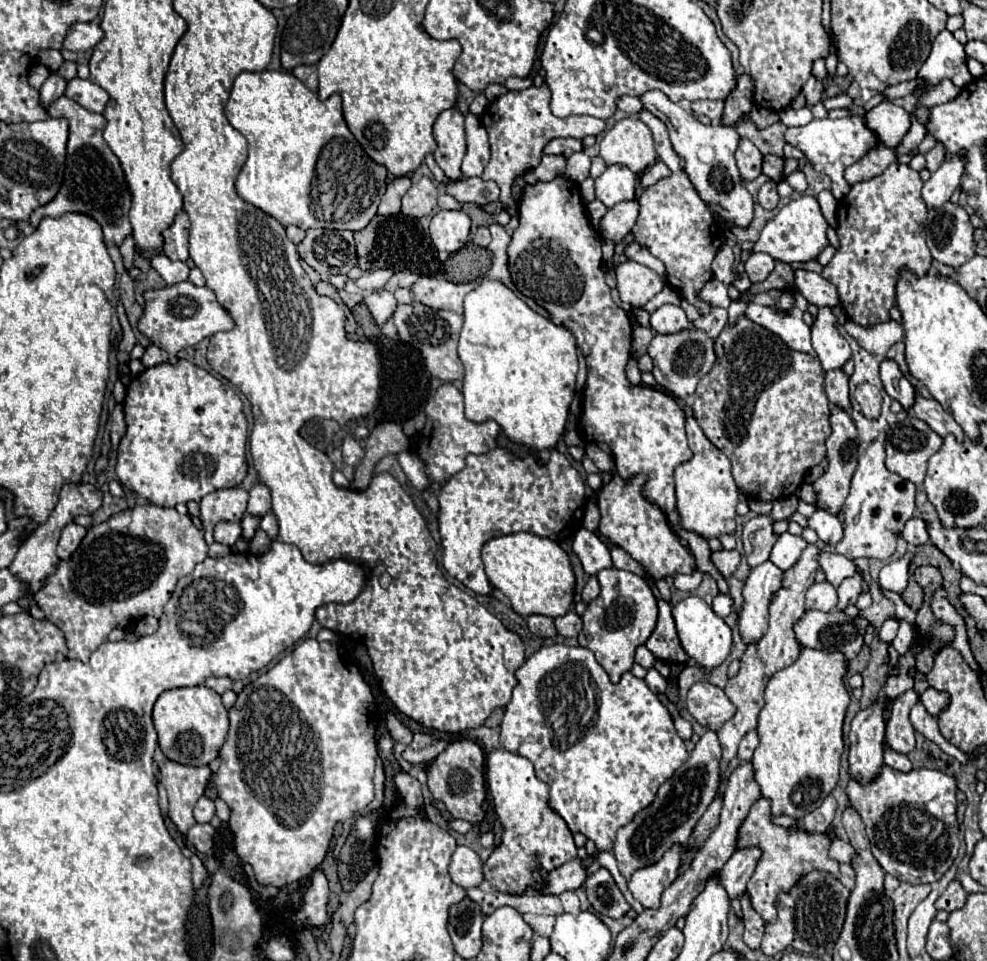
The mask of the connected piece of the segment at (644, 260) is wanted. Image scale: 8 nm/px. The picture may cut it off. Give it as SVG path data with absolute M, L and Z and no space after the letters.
M633 243L633 245L629 245L629 247L625 249L625 255L627 255L629 259L633 259L633 261L637 261L637 263L649 267L649 269L653 269L655 273L659 273L659 277L661 277L663 281L667 279L665 265L663 265L657 257L653 257L647 247L643 247L643 245L639 245L639 243Z

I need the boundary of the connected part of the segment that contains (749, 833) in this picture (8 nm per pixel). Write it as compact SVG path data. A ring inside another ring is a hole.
M757 799L757 803L751 807L751 813L747 815L745 823L739 829L739 841L737 847L751 847L757 845L761 847L763 855L757 863L757 869L753 873L753 877L749 879L747 891L751 895L753 901L753 909L763 917L765 923L775 921L777 917L777 909L775 909L775 899L781 891L789 891L799 879L801 875L819 869L819 871L829 871L835 877L841 877L839 873L839 863L833 861L827 851L829 851L829 837L821 835L821 833L807 833L807 831L789 831L785 827L777 827L771 823L771 807L767 799Z

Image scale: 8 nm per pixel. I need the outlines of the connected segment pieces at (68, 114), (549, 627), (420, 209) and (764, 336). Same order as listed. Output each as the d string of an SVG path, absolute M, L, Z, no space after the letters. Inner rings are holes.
M65 95L59 97L49 107L49 115L65 117L69 121L65 177L55 199L31 213L31 223L37 227L43 217L61 217L65 213L85 213L101 225L105 243L113 243L119 247L125 241L125 237L131 235L131 223L129 223L131 193L127 189L127 181L125 181L119 159L113 155L113 151L103 139L103 129L107 125L105 117L101 113L83 109L79 103L71 101Z
M529 615L527 617L527 625L531 629L531 633L547 639L547 637L555 637L557 629L553 625L553 619L547 615Z
M421 177L403 197L403 213L409 217L425 217L431 213L431 209L437 205L439 189L429 177Z
M741 317L735 327L725 327L715 339L717 361L713 369L699 381L693 393L693 415L705 437L721 449L731 465L739 491L759 501L775 501L799 491L803 477L813 465L825 457L825 439L831 435L829 401L825 397L825 371L817 357L787 349L771 331Z

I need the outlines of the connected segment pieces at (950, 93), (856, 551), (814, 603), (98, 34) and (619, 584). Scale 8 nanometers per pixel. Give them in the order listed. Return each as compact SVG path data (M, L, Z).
M943 79L939 85L933 85L933 87L929 87L927 91L923 91L923 93L919 95L919 99L917 99L917 107L921 105L921 107L931 109L931 107L935 107L935 105L947 103L947 101L955 99L955 97L959 95L959 91L961 91L959 87L955 87L951 81Z
M875 439L863 445L859 467L851 481L851 493L843 507L845 535L837 545L825 545L823 551L843 553L847 559L859 559L859 557L887 559L891 557L905 523L915 513L917 491L919 489L915 483L903 481L899 475L891 473L885 467L885 445L881 441Z
M813 583L807 591L807 609L819 609L819 611L831 611L837 605L837 591L831 583Z
M75 23L67 31L67 37L63 39L63 49L69 51L87 51L93 49L103 39L103 31L97 23Z
M603 569L597 573L601 593L593 599L583 613L583 631L579 633L579 645L595 653L599 665L617 683L623 673L631 671L637 645L643 645L653 633L657 623L657 599L647 581L631 571Z

